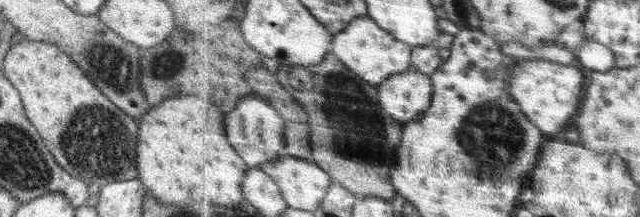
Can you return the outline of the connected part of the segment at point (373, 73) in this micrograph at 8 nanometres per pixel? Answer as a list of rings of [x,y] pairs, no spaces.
[[[371,16],[356,19],[342,32],[335,36],[331,52],[335,53],[348,67],[358,72],[366,81],[379,86],[393,75],[407,72],[413,64],[415,47],[403,42],[382,27]]]

